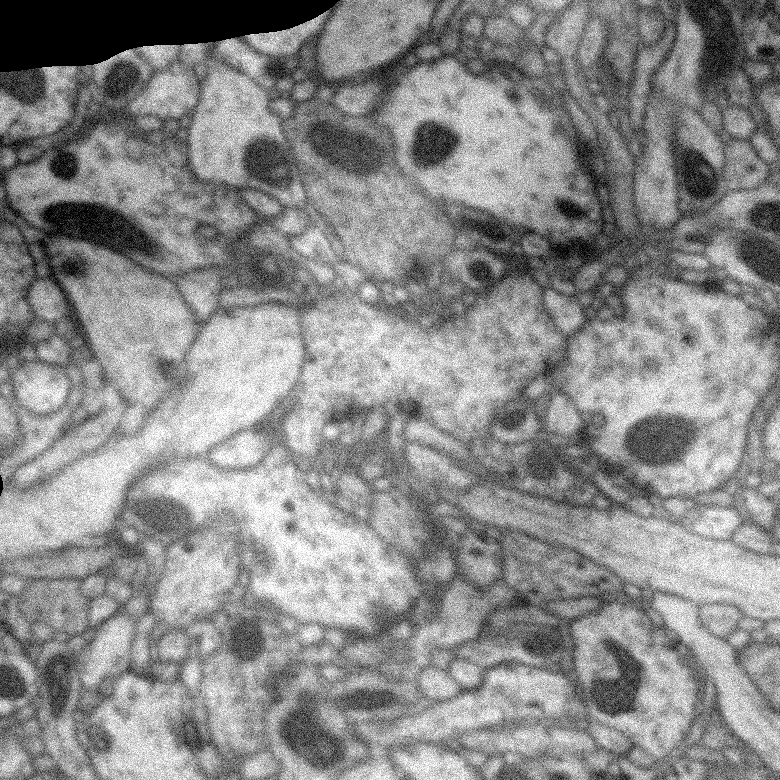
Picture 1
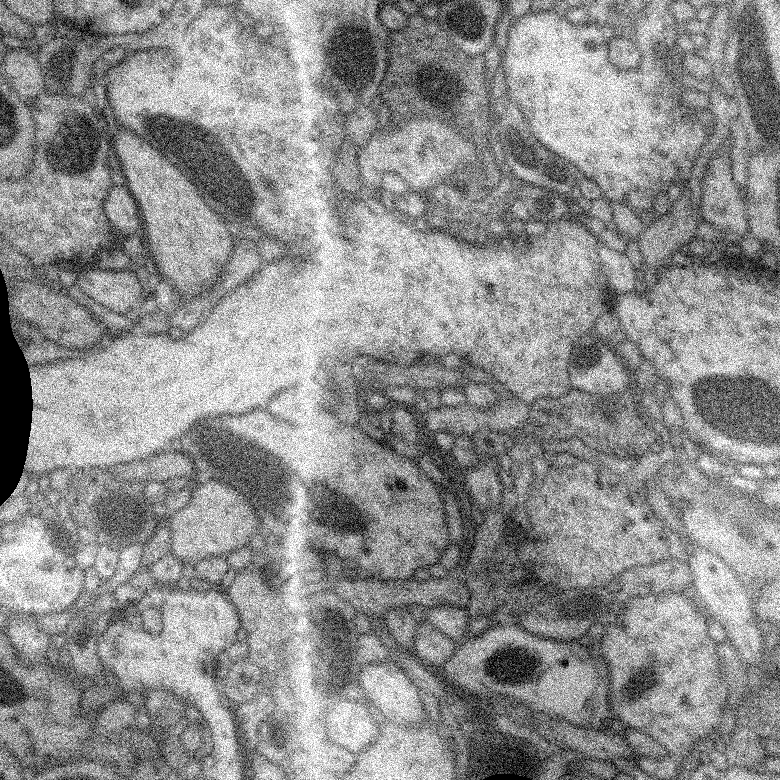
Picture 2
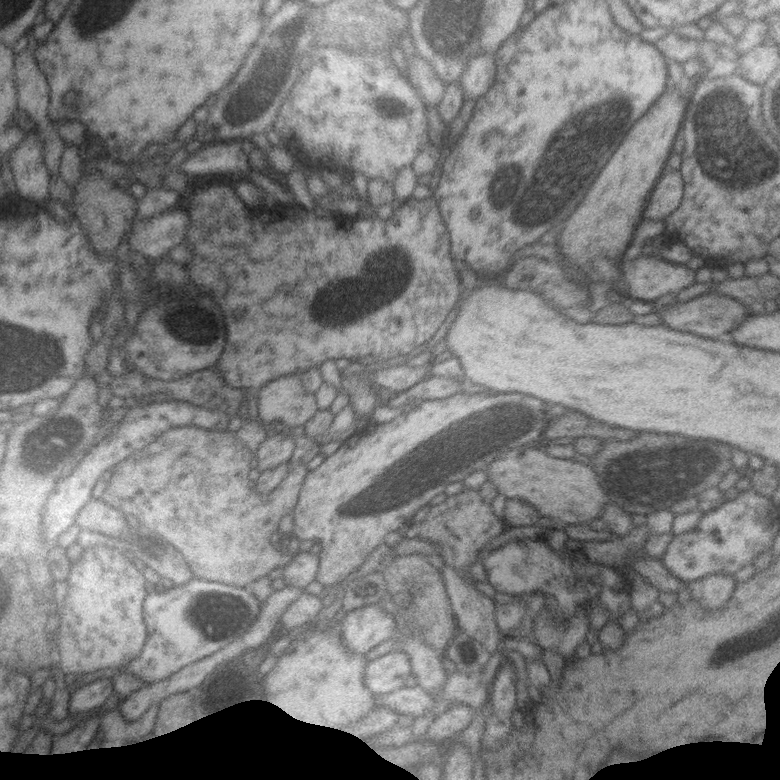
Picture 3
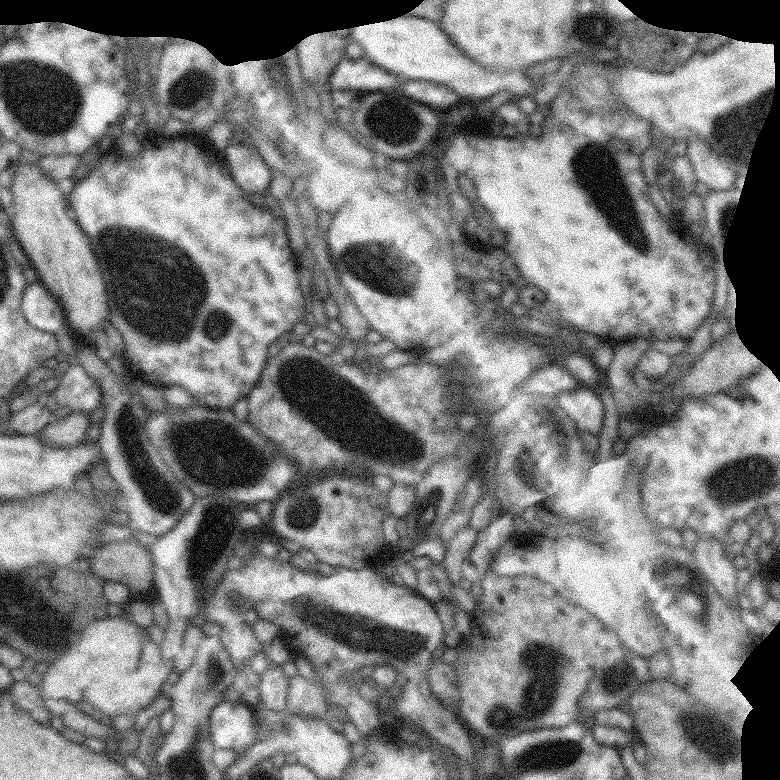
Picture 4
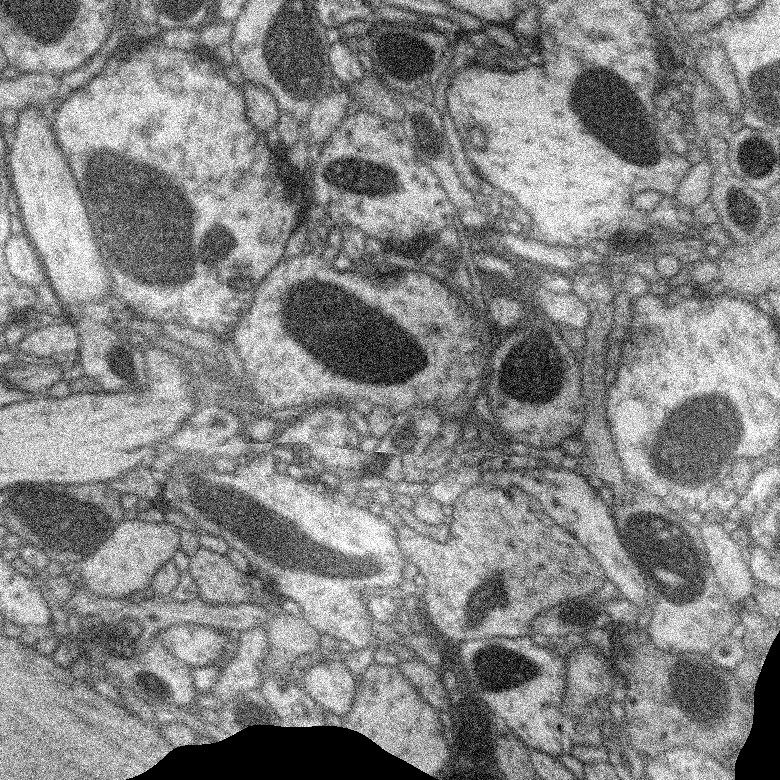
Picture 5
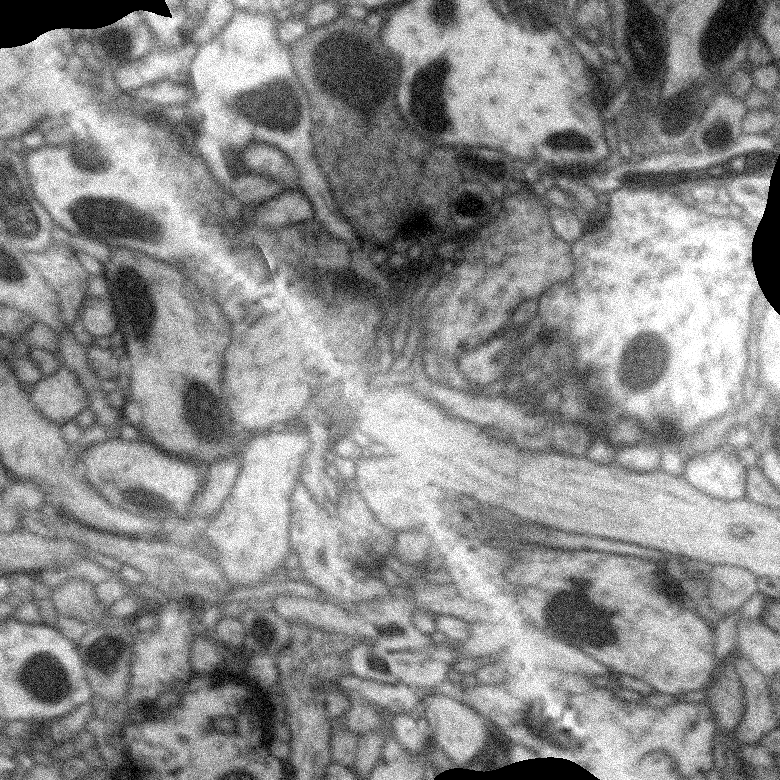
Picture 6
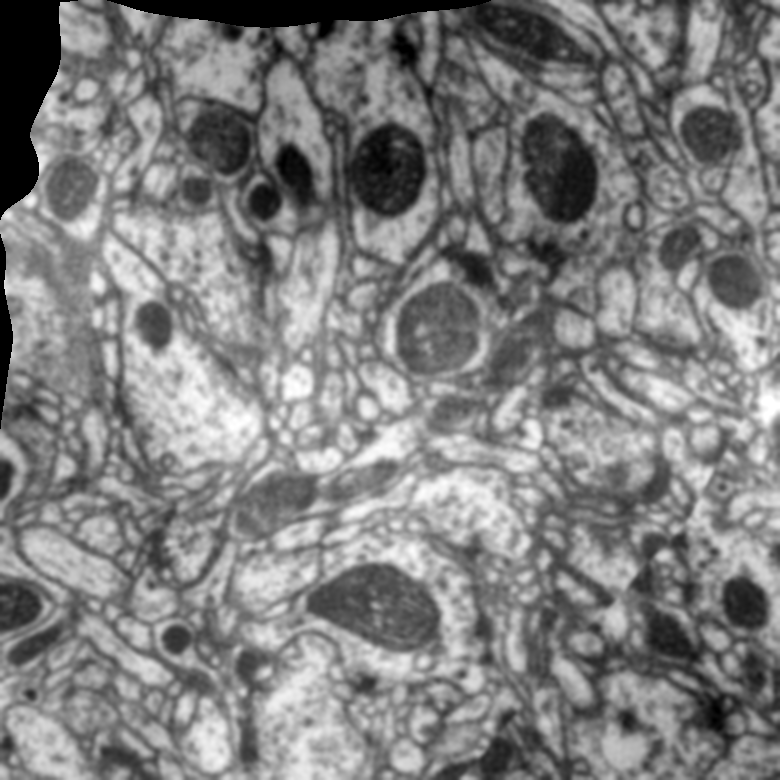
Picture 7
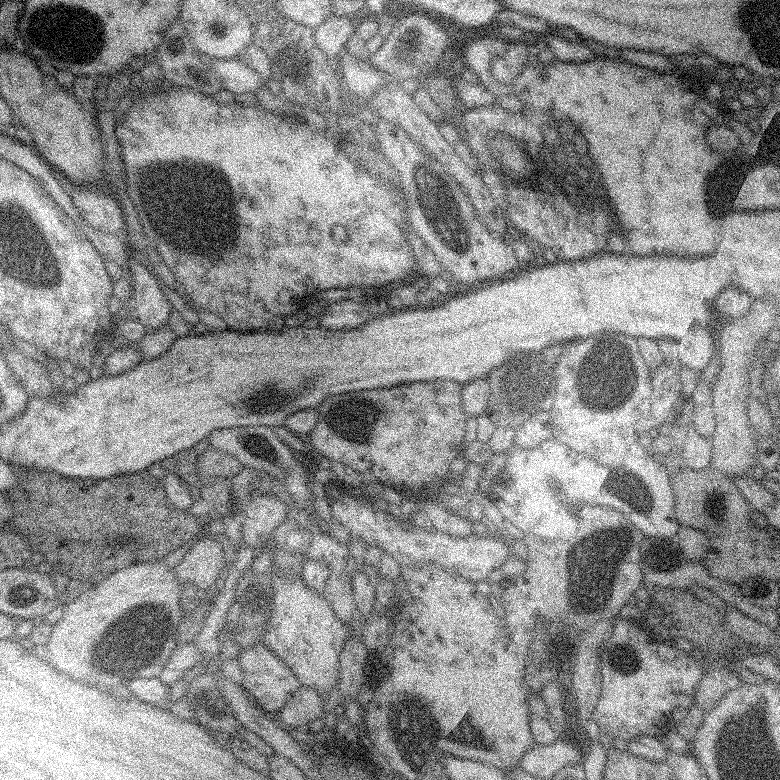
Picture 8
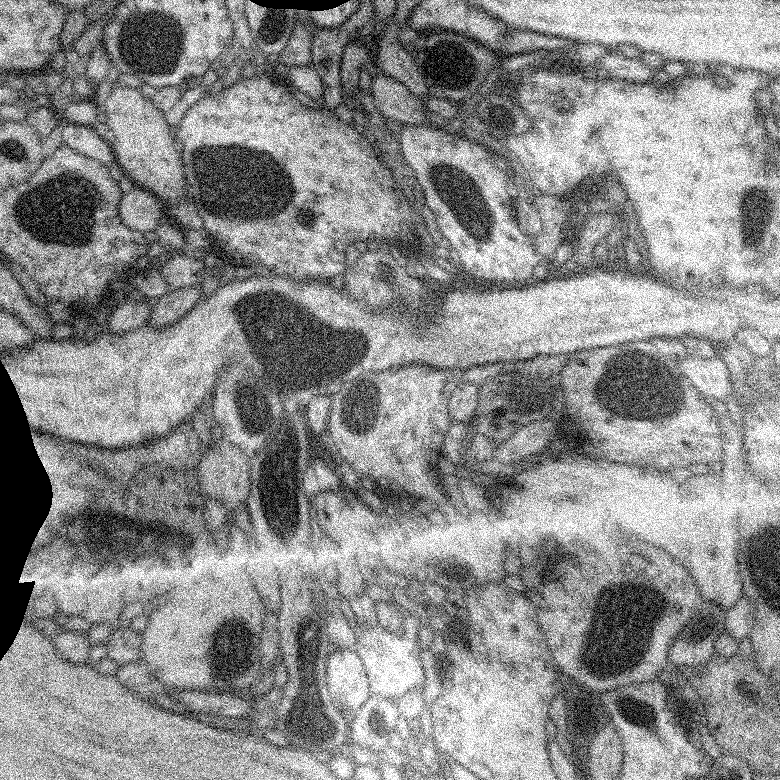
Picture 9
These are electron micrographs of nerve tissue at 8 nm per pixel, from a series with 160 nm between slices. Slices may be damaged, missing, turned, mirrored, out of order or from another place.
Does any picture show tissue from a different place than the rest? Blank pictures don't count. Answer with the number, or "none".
7

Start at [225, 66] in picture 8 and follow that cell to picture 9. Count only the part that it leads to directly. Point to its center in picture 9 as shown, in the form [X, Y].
[306, 79]

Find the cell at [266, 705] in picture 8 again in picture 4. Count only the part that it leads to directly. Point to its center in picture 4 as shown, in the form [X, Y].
[231, 727]

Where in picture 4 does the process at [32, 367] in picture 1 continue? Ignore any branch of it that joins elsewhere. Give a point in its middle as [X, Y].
[76, 391]

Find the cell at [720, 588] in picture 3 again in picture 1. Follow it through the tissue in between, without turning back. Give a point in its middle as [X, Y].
[7, 762]

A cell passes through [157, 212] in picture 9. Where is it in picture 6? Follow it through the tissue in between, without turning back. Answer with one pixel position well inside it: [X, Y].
[100, 320]

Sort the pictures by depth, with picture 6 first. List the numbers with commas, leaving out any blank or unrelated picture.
6, 1, 2, 3, 5, 4, 9, 8

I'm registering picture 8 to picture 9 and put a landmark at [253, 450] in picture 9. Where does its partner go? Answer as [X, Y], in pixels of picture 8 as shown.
[231, 458]

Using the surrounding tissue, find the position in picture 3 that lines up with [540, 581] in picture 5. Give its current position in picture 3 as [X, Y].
[163, 514]

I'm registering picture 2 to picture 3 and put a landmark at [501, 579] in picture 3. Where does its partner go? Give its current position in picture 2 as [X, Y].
[234, 638]

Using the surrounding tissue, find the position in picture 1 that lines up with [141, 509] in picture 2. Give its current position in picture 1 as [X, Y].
[96, 598]

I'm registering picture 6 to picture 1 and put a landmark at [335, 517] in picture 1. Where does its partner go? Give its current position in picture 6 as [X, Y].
[337, 486]

